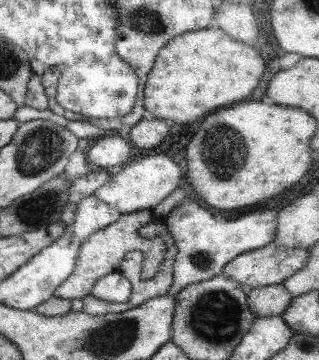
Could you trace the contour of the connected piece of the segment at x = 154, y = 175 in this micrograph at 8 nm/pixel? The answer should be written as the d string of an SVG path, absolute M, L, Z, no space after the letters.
M148 155L140 161L126 163L119 172L110 176L104 185L98 187L93 195L109 206L114 206L121 214L133 211L150 210L180 187L183 176L176 163L166 155Z

